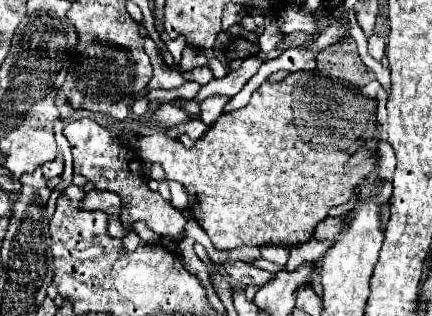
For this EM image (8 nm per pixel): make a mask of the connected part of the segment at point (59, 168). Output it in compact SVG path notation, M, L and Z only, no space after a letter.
M58 155L54 161L42 165L42 173L44 173L46 181L56 177L56 175L62 175L62 171L64 171L64 159L62 159L62 155Z

